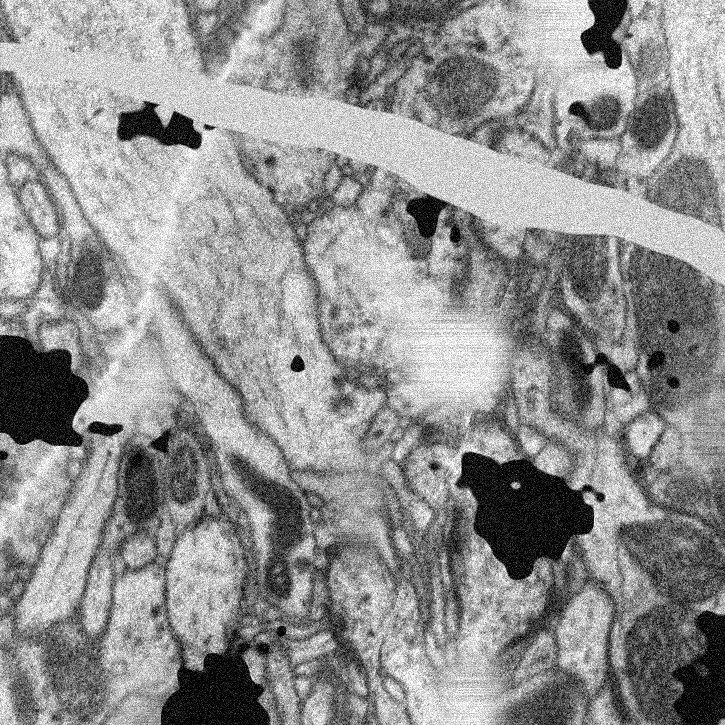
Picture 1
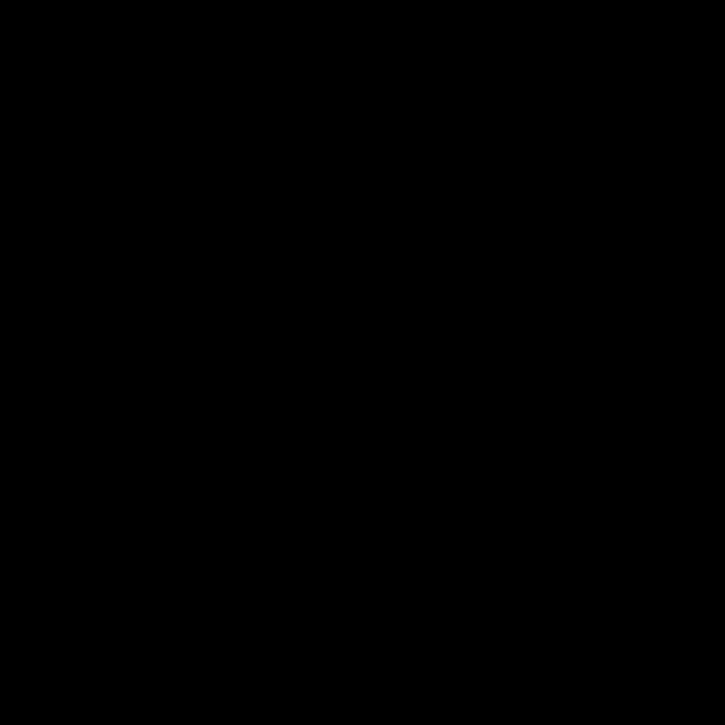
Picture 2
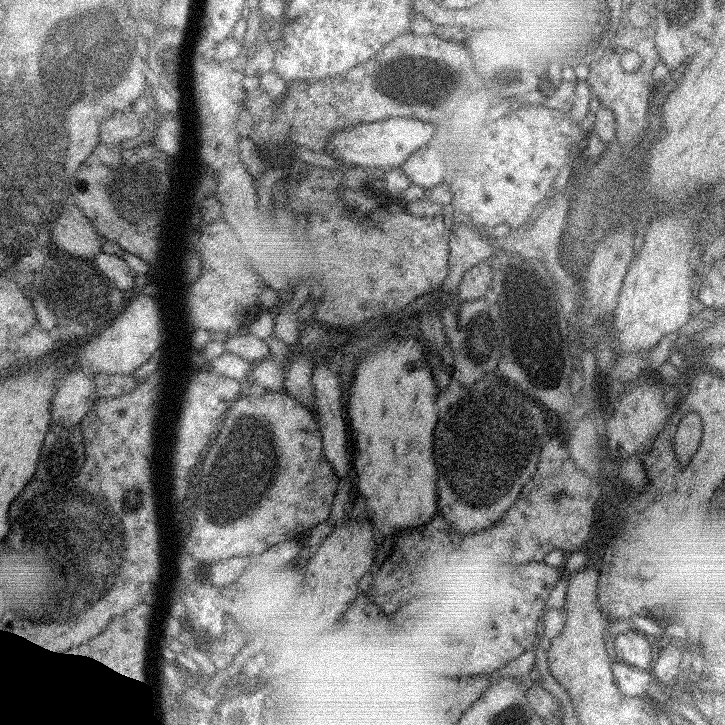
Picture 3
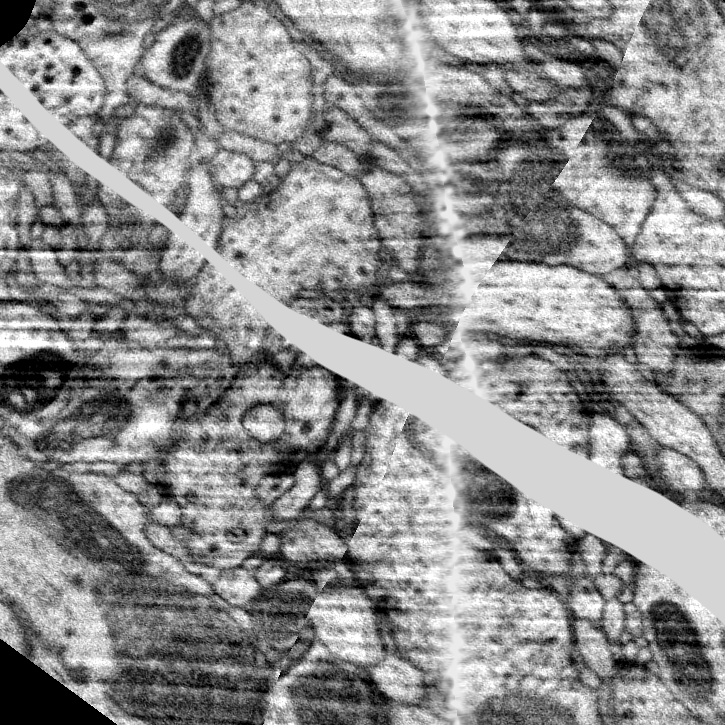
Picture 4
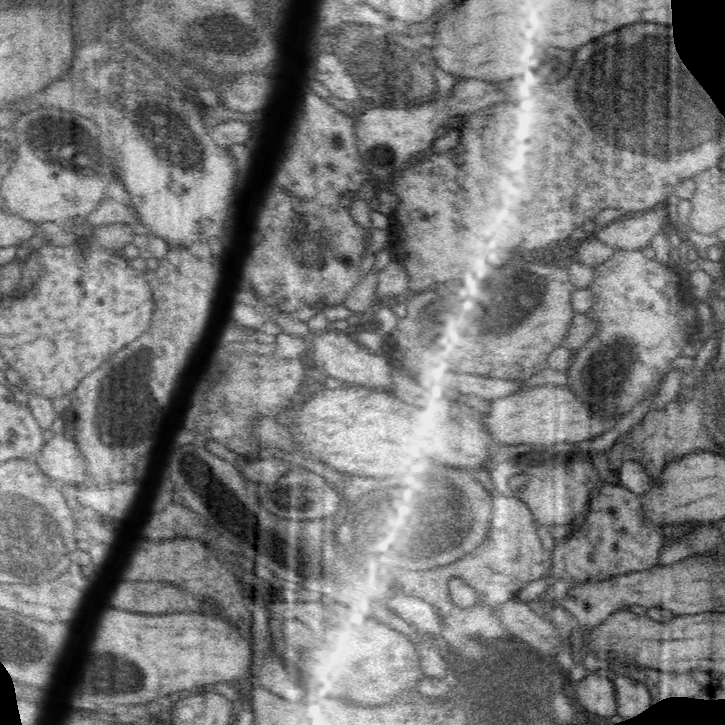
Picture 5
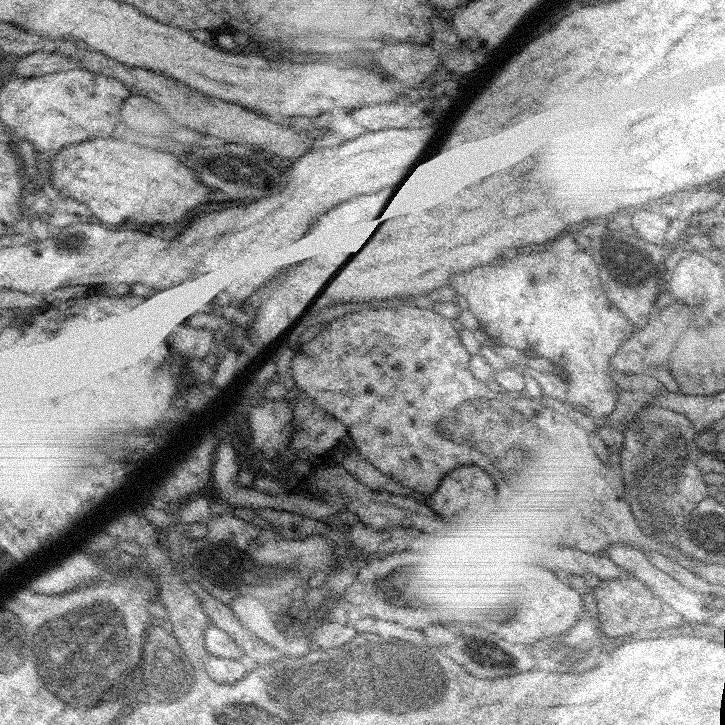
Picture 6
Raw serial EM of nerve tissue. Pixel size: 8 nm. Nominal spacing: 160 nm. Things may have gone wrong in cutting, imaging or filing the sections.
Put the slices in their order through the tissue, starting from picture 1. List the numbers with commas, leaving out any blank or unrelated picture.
1, 6, 4, 3, 5

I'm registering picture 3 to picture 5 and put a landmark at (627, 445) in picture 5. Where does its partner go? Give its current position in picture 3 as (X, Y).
(364, 626)

